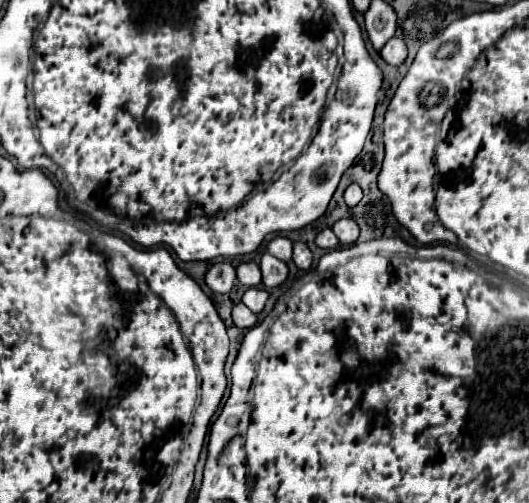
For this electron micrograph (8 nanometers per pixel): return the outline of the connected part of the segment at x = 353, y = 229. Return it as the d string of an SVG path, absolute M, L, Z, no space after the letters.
M352 217L336 221L332 231L336 233L336 237L340 239L342 245L352 245L358 239L358 225L356 225L356 221Z

